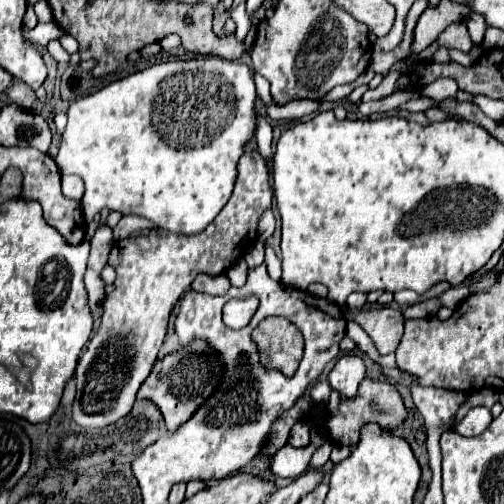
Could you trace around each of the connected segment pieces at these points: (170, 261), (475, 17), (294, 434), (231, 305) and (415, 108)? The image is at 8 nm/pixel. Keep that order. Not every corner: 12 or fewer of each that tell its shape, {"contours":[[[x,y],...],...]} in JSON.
{"contours":[[[260,152],[198,234],[118,240],[114,292],[76,368],[72,418],[124,418],[198,274],[256,242],[272,204]],[[472,13],[466,25],[472,41],[481,44],[487,29],[484,16]],[[296,424],[288,444],[304,448],[310,442],[311,428]],[[234,298],[224,306],[224,324],[244,328],[258,298]],[[426,96],[408,100],[400,110],[426,112],[434,108],[436,102]]]}

